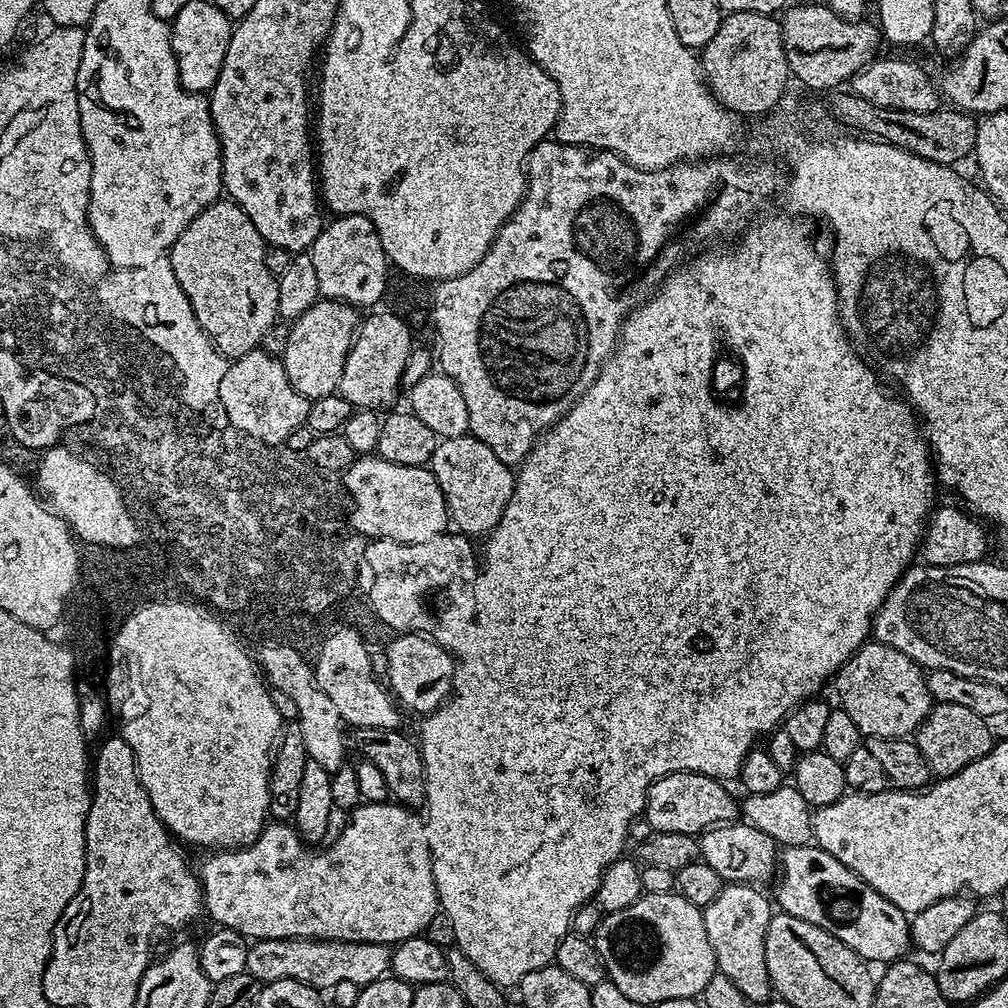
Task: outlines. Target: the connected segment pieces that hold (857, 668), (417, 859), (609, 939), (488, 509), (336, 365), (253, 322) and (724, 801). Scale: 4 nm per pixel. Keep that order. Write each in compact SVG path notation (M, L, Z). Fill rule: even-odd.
M864 643L857 652L840 667L834 677L836 696L839 707L844 709L850 718L854 718L854 726L858 726L861 737L877 736L899 740L908 738L915 733L933 706L932 695L928 689L928 678L925 669L915 664L909 656L902 654L902 650L892 647L891 644Z
M385 802L383 804L361 803L359 807L351 813L348 825L340 832L340 837L329 846L325 852L310 851L309 845L300 839L299 832L288 822L272 822L263 828L260 837L253 844L242 848L231 850L216 850L198 864L198 875L200 878L200 891L204 893L202 905L205 913L209 912L222 928L233 928L236 932L241 932L244 937L257 940L345 940L346 942L370 942L371 944L386 944L395 946L406 938L414 938L427 933L430 926L430 918L438 910L436 898L436 883L432 873L432 855L428 849L428 834L426 824L423 819L416 817L417 813L413 809L406 808L402 804L395 802Z
M675 890L666 894L642 895L638 902L634 902L634 906L607 913L600 921L594 943L604 963L607 979L618 986L626 998L634 998L634 1002L641 1006L654 1006L658 1002L666 1002L666 998L699 997L706 982L710 982L710 978L718 972L710 938L706 938L703 911L686 902L686 898L682 898Z
M469 434L441 439L431 456L429 471L435 476L447 503L448 515L457 533L469 538L483 537L494 530L516 485L513 469L484 442ZM456 524L456 526L455 526Z
M317 300L306 314L291 321L290 342L286 342L282 361L290 386L307 396L310 401L333 395L340 387L342 366L346 366L346 354L352 348L358 327L357 309L340 300Z
M221 198L206 206L206 210L202 210L202 214L198 214L198 218L194 218L182 234L178 234L167 253L167 263L174 270L174 278L178 278L178 286L182 286L186 298L190 298L197 321L224 357L237 358L259 349L266 330L270 330L280 316L280 282L274 274L270 274L270 270L266 270L265 247L262 234L254 230L254 222L250 222L250 218L246 218L244 211L232 200Z
M671 772L650 786L642 816L648 820L653 832L699 837L717 824L731 824L737 819L738 800L724 787L716 777L701 772Z

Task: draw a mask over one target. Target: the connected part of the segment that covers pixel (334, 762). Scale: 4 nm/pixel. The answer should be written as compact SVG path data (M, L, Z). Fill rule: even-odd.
M291 643L283 647L265 647L258 649L258 662L271 687L290 694L298 706L297 721L302 730L302 742L306 742L306 754L309 760L326 766L334 773L346 763L344 756L344 731L346 725L334 707L334 702L318 686L313 665ZM260 656L260 660L259 660ZM268 674L268 676L267 676Z

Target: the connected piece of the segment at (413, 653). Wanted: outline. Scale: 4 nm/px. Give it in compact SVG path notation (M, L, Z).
M401 633L393 637L386 654L388 668L387 685L395 699L406 707L427 714L439 708L451 695L455 659L443 645L435 643L427 636L416 633Z

